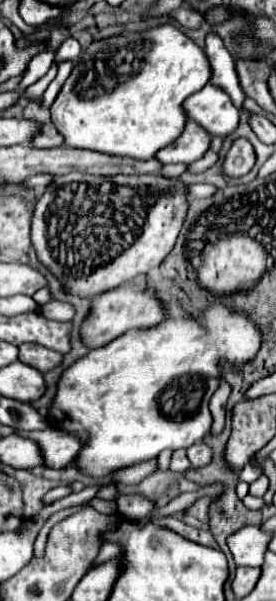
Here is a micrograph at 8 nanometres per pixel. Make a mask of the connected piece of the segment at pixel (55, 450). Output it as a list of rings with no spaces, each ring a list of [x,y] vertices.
[[[45,428],[39,432],[17,432],[19,436],[27,436],[43,448],[43,466],[47,468],[63,468],[67,466],[81,448],[81,442],[75,434],[69,434],[59,428]]]

